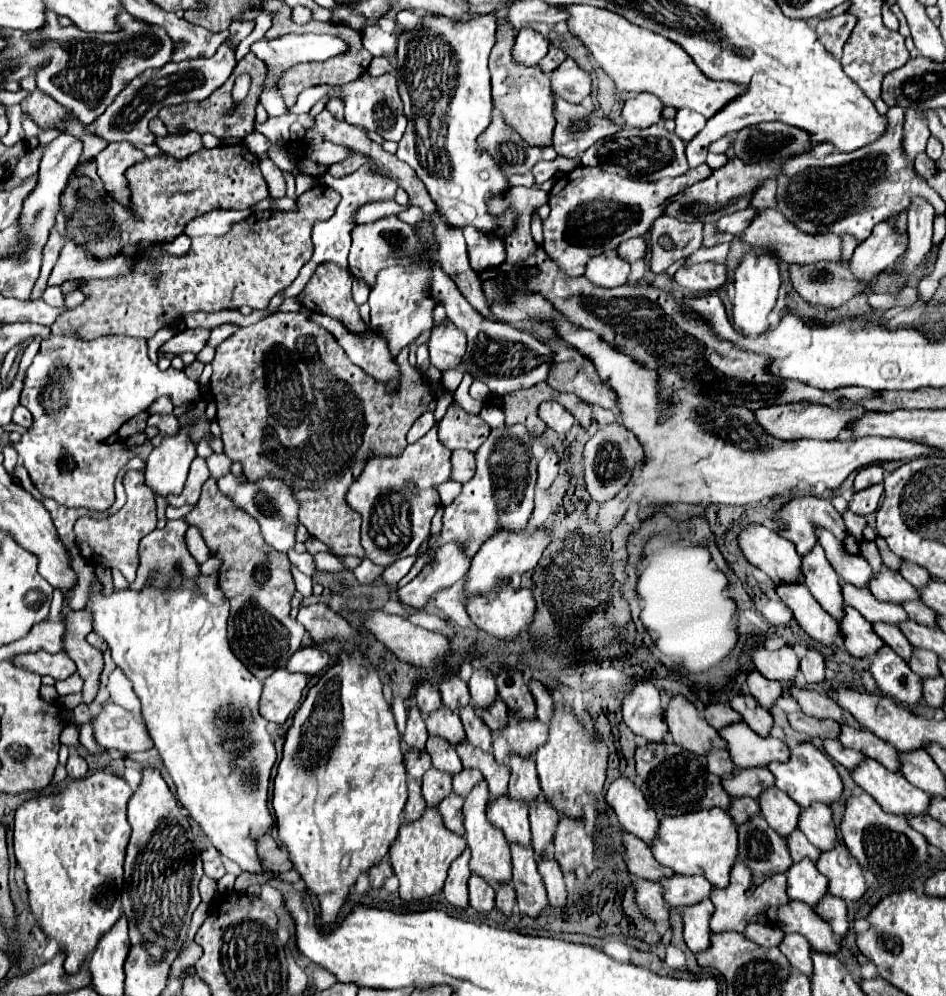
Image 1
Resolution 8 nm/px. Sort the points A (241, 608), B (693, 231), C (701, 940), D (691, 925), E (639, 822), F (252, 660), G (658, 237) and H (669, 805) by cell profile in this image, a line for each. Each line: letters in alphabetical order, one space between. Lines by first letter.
A F
B G
C D
E
H

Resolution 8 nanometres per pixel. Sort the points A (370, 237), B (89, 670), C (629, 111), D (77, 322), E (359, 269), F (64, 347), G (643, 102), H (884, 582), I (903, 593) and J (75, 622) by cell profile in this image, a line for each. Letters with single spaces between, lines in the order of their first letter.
A E
B J
C G
D
F
H I

